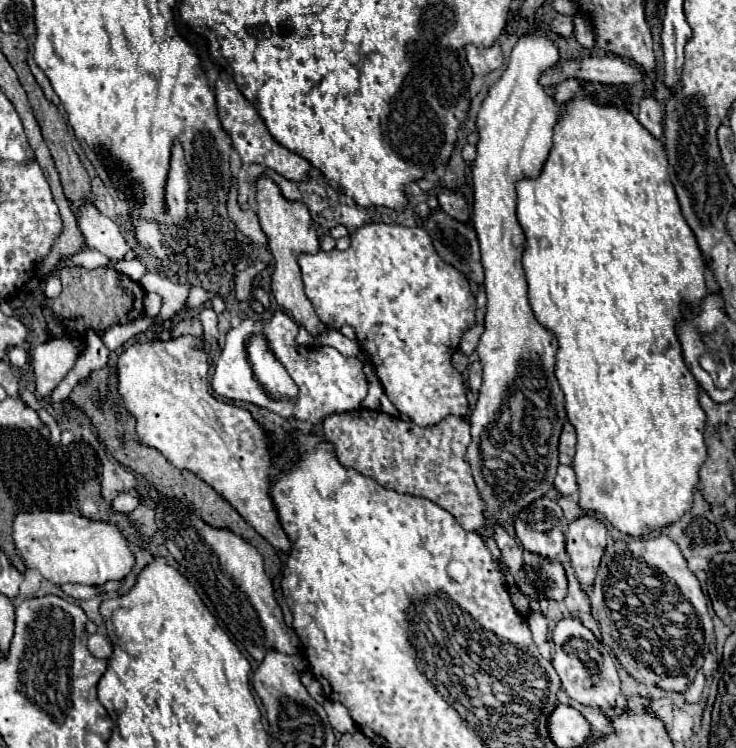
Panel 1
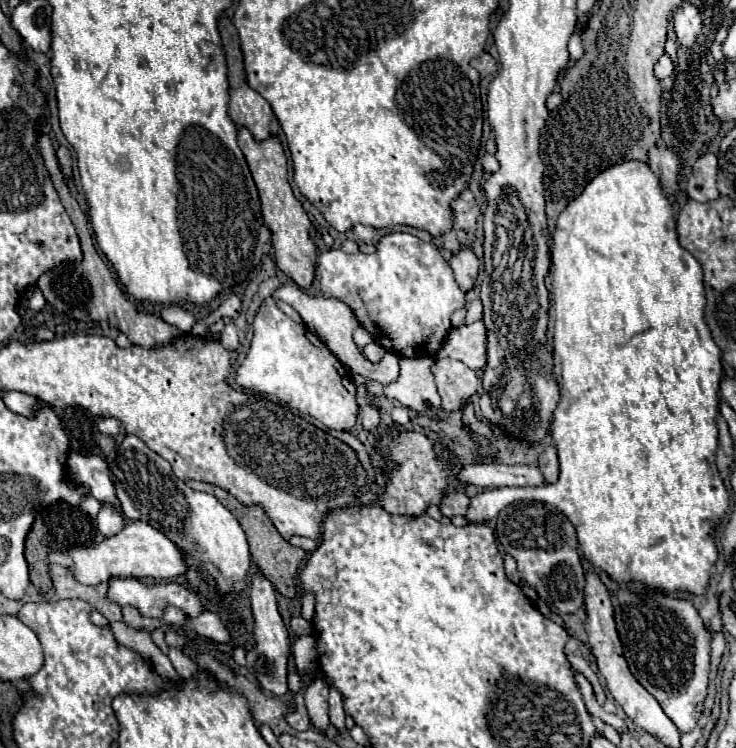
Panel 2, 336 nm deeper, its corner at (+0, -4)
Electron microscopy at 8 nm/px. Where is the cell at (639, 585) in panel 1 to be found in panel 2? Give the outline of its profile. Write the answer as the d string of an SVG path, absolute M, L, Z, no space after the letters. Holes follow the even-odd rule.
M619 590L615 596L615 622L633 676L657 696L663 712L681 732L695 730L707 698L711 638L693 604L659 592L641 596Z

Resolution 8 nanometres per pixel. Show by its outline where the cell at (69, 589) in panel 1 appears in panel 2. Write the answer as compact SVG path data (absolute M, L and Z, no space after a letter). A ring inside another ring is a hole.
M113 578L109 586L109 600L119 606L133 606L147 618L161 618L169 604L179 608L187 618L197 618L203 612L203 600L193 590L177 582L145 586L137 578Z

